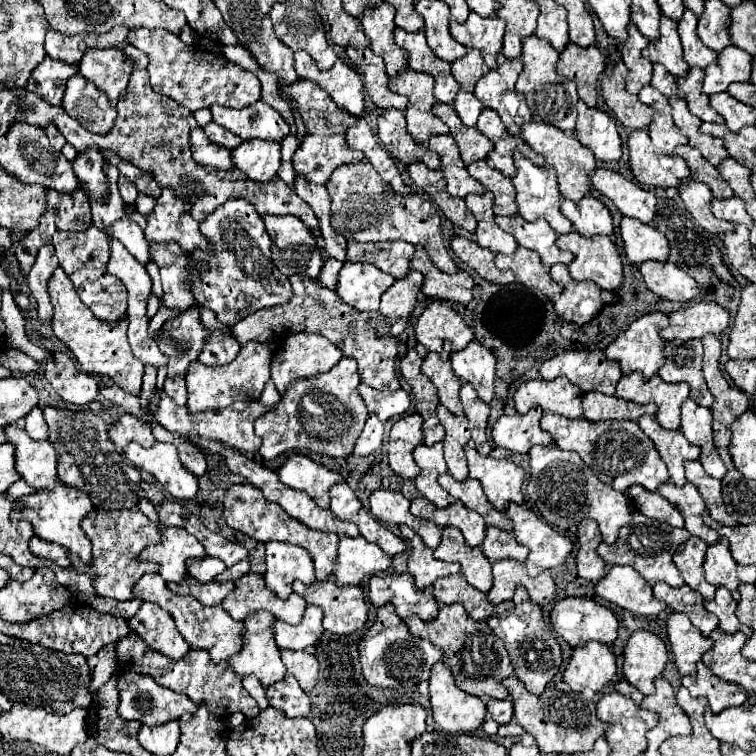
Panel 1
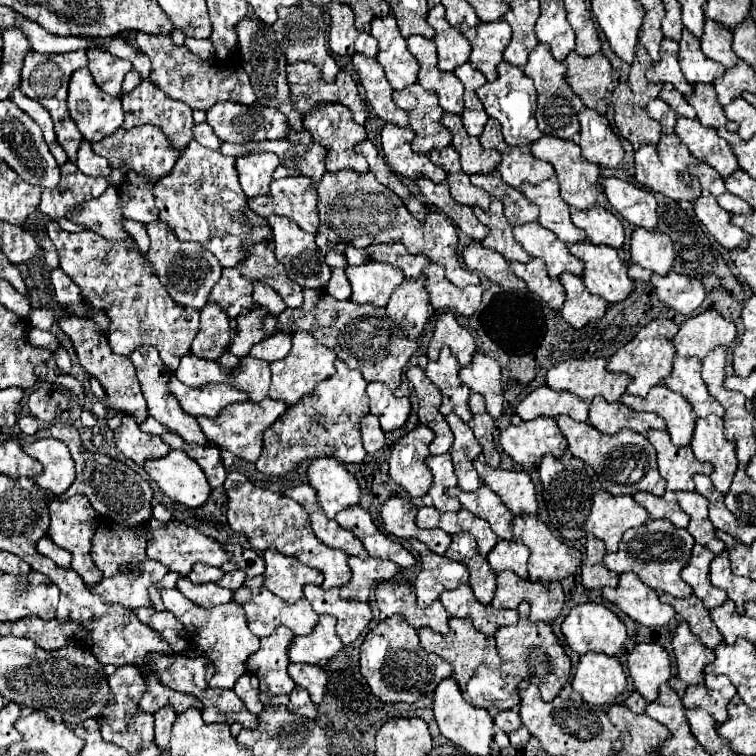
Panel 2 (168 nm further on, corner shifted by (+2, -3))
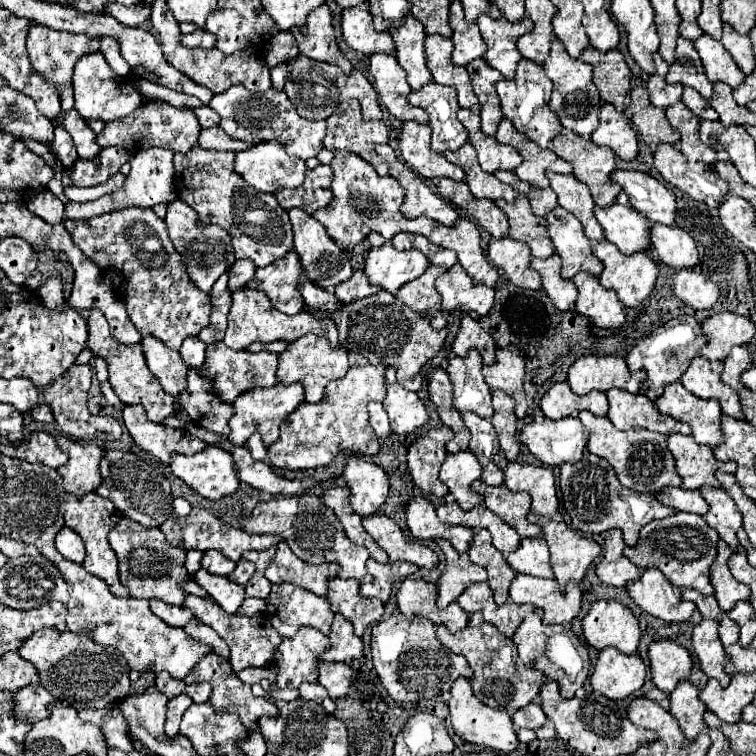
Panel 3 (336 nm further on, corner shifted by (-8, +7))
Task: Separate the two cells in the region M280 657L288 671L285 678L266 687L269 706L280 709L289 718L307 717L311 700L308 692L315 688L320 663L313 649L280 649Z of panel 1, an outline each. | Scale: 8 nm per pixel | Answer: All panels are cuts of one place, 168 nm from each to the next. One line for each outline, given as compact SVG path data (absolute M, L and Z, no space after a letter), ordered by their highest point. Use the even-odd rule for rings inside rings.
M280 649L280 657L288 671L295 676L299 686L305 692L310 692L317 683L320 663L313 649L290 650Z
M285 674L285 678L266 687L269 706L280 709L289 718L307 717L310 713L311 700L295 676Z

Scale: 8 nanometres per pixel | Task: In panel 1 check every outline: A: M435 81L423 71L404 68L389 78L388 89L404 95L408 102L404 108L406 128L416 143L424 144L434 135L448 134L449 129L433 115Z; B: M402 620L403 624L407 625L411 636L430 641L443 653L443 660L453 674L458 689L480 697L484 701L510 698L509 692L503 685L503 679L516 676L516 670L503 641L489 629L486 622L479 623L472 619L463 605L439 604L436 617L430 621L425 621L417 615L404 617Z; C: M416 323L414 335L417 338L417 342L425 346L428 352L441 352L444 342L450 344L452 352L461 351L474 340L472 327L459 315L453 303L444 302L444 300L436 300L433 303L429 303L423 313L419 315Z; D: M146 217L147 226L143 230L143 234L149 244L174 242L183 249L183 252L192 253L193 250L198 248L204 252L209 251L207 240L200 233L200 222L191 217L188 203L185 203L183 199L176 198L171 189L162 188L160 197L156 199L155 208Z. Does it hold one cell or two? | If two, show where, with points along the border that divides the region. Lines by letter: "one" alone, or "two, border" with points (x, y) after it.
A: one
B: one
C: one
D: one

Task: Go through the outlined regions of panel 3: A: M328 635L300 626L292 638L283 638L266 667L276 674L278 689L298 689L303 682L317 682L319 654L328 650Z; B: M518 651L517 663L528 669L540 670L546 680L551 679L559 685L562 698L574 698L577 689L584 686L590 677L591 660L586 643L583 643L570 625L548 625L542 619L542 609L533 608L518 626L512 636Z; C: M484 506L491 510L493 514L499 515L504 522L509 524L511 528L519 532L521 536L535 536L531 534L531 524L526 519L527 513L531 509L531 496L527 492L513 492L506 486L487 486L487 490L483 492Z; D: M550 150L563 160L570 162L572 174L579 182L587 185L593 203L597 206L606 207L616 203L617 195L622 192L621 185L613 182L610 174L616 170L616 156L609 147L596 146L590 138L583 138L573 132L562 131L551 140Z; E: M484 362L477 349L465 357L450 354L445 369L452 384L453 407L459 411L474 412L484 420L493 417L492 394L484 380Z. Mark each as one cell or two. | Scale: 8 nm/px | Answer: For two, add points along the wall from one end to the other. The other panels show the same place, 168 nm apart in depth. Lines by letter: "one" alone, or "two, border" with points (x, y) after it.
A: one
B: one
C: one
D: one
E: one

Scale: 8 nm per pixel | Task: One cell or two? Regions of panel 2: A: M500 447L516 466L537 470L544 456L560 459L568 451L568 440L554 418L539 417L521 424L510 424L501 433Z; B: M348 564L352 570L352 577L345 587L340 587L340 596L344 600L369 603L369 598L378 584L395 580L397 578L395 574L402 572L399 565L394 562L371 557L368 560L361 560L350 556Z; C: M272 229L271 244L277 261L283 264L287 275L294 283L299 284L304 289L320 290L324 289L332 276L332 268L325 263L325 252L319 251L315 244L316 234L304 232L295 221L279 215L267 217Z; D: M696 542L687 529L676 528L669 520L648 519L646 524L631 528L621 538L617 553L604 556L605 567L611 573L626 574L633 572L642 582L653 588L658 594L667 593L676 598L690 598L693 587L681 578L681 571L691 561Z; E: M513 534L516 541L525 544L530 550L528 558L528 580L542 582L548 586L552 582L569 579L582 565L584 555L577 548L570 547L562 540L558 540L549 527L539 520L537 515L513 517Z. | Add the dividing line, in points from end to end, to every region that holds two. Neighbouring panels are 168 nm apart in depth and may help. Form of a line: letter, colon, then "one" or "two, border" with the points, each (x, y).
A: one
B: one
C: one
D: one
E: one

